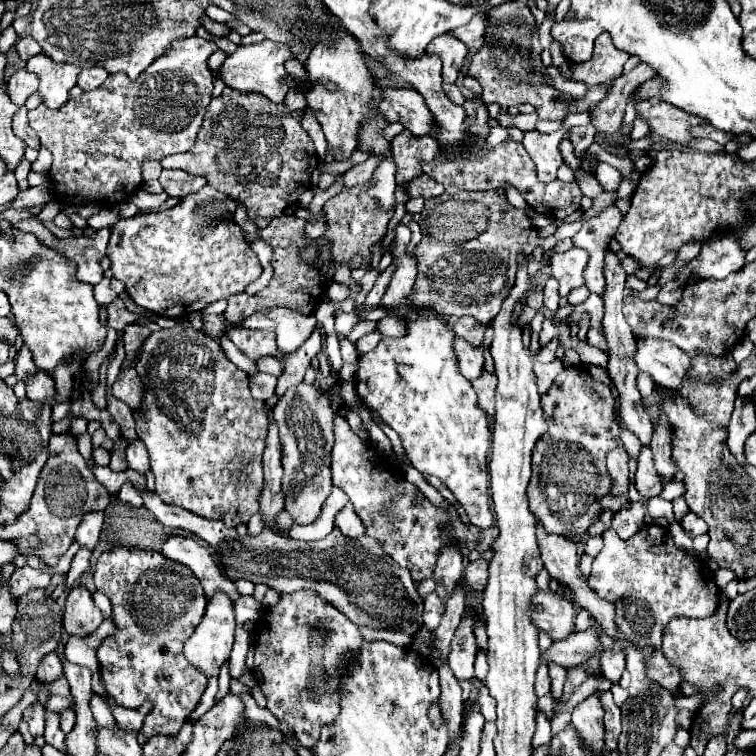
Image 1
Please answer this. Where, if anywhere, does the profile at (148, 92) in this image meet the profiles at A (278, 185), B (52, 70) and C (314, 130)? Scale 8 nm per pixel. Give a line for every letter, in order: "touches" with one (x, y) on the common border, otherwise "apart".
A: touches (196, 136)
B: touches (55, 108)
C: apart

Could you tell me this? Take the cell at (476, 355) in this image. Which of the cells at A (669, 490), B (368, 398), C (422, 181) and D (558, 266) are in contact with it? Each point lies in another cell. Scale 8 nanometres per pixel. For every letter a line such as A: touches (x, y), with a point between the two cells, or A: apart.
A: apart
B: touches (459, 362)
C: apart
D: apart

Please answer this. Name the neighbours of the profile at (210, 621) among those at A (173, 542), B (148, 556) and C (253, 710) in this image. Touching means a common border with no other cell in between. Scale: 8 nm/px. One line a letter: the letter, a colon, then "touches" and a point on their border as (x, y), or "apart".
A: touches (224, 592)
B: touches (188, 638)
C: apart

